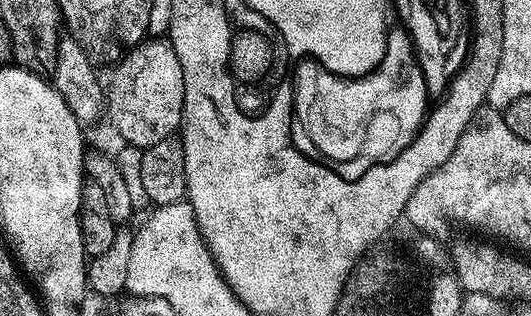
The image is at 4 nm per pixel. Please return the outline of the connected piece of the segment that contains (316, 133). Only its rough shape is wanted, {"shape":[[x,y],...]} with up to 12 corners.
{"shape":[[402,26],[359,78],[293,72],[297,127],[328,164],[400,152],[428,114]]}

